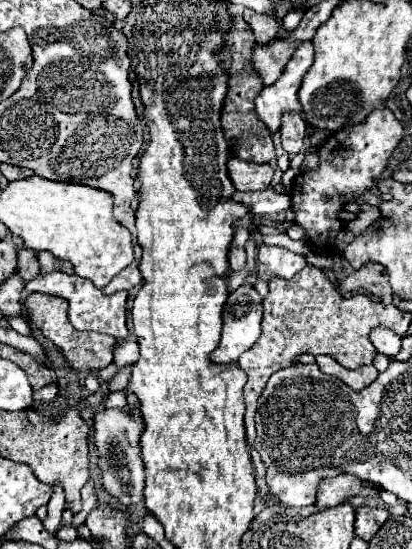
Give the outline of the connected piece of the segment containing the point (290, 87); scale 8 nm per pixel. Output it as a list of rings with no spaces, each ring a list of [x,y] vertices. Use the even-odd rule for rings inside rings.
[[[305,41],[297,47],[293,57],[285,65],[281,77],[273,85],[263,87],[261,93],[255,97],[255,113],[265,123],[269,135],[277,133],[283,111],[301,113],[301,103],[297,101],[297,89],[301,87],[301,77],[307,73],[311,63],[313,63],[313,43]]]

